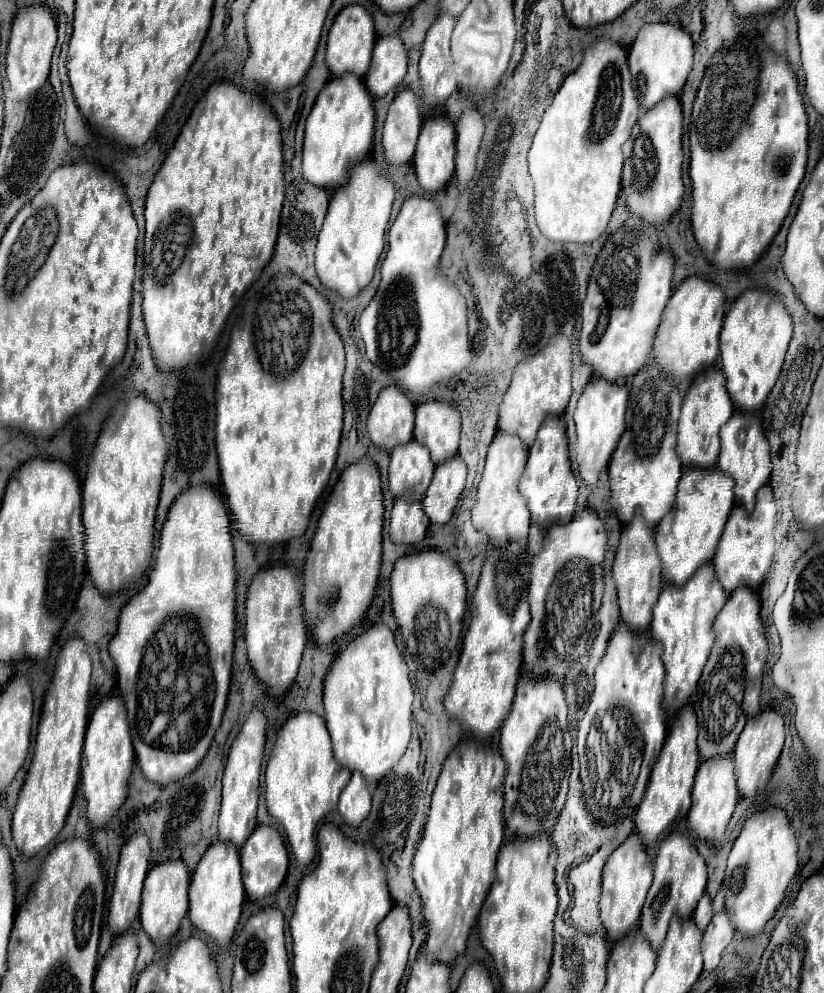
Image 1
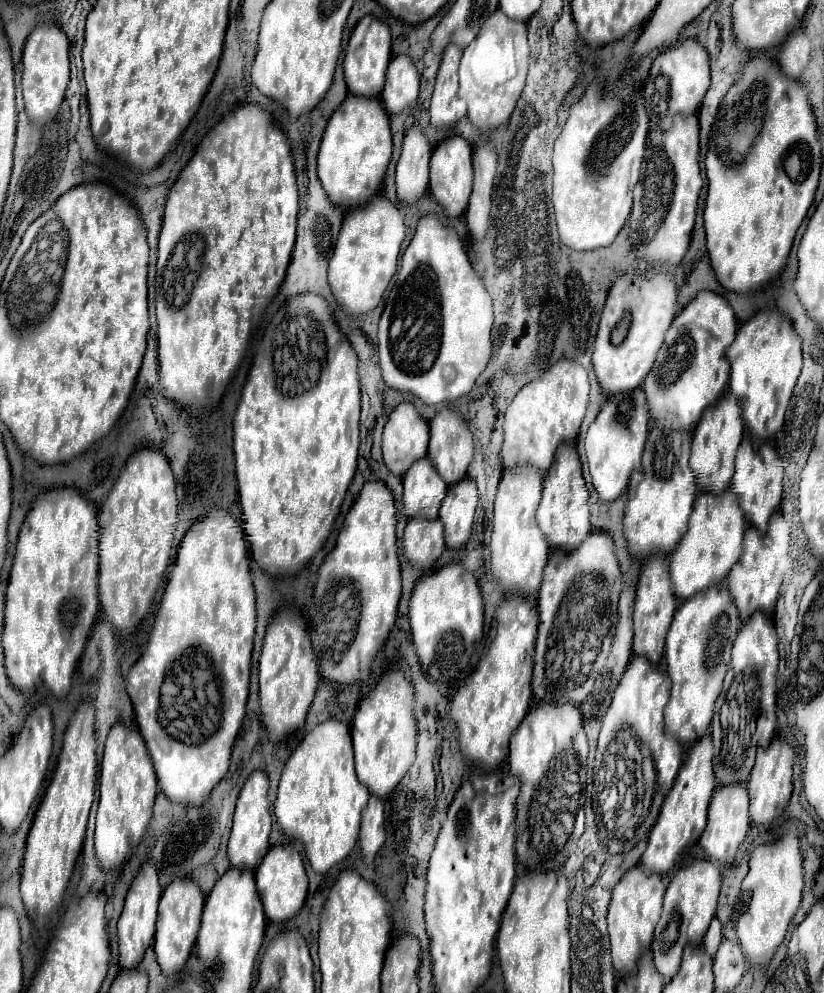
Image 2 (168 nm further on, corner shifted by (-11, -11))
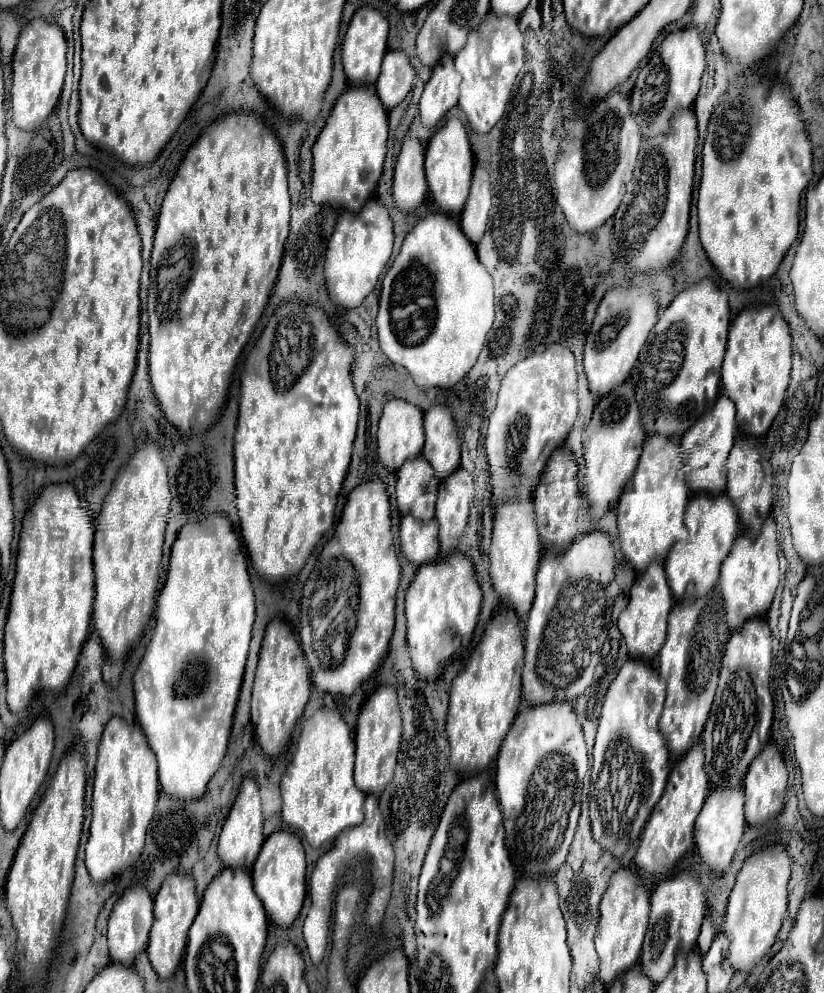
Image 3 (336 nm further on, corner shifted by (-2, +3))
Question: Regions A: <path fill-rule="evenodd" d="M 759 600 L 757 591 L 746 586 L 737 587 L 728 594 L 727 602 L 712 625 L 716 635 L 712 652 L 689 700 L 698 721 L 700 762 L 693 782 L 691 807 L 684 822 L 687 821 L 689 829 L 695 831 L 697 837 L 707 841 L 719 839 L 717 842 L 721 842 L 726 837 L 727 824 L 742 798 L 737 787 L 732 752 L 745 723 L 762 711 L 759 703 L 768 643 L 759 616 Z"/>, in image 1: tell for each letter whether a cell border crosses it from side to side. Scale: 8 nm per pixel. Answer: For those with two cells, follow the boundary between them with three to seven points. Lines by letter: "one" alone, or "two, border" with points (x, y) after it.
A: two, border (731, 754), (715, 757), (700, 760)

